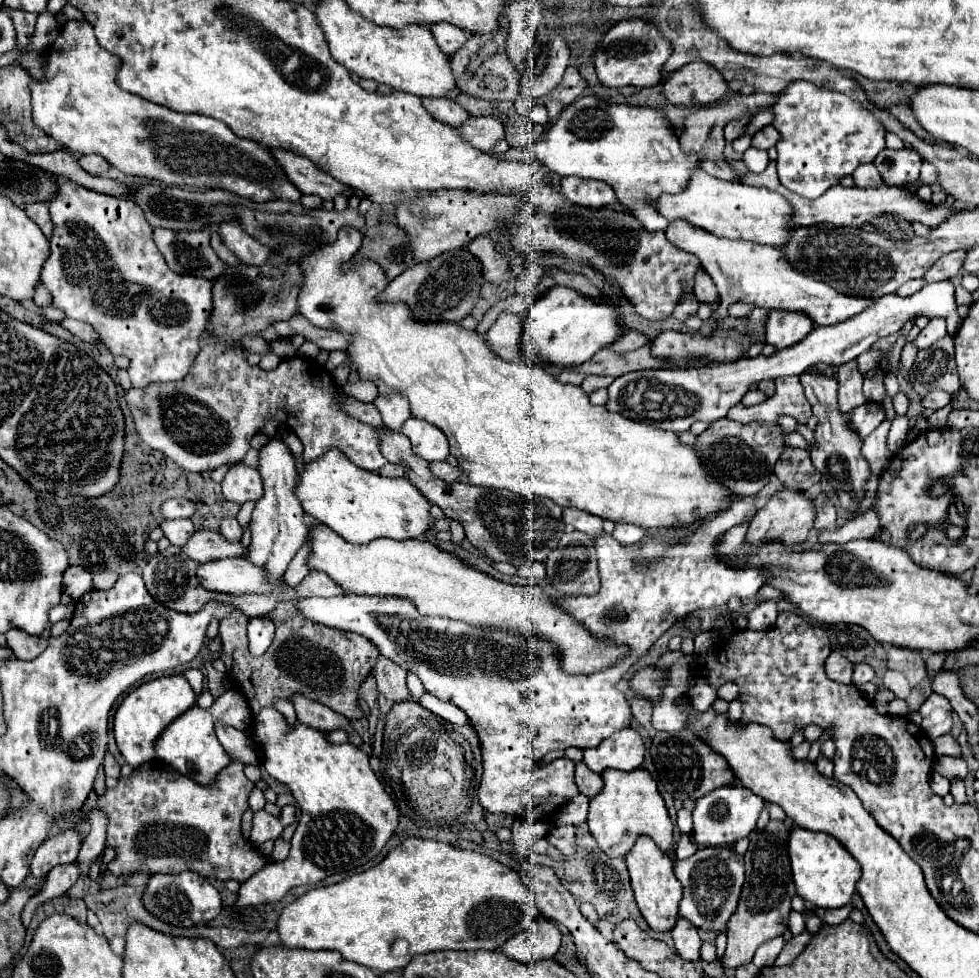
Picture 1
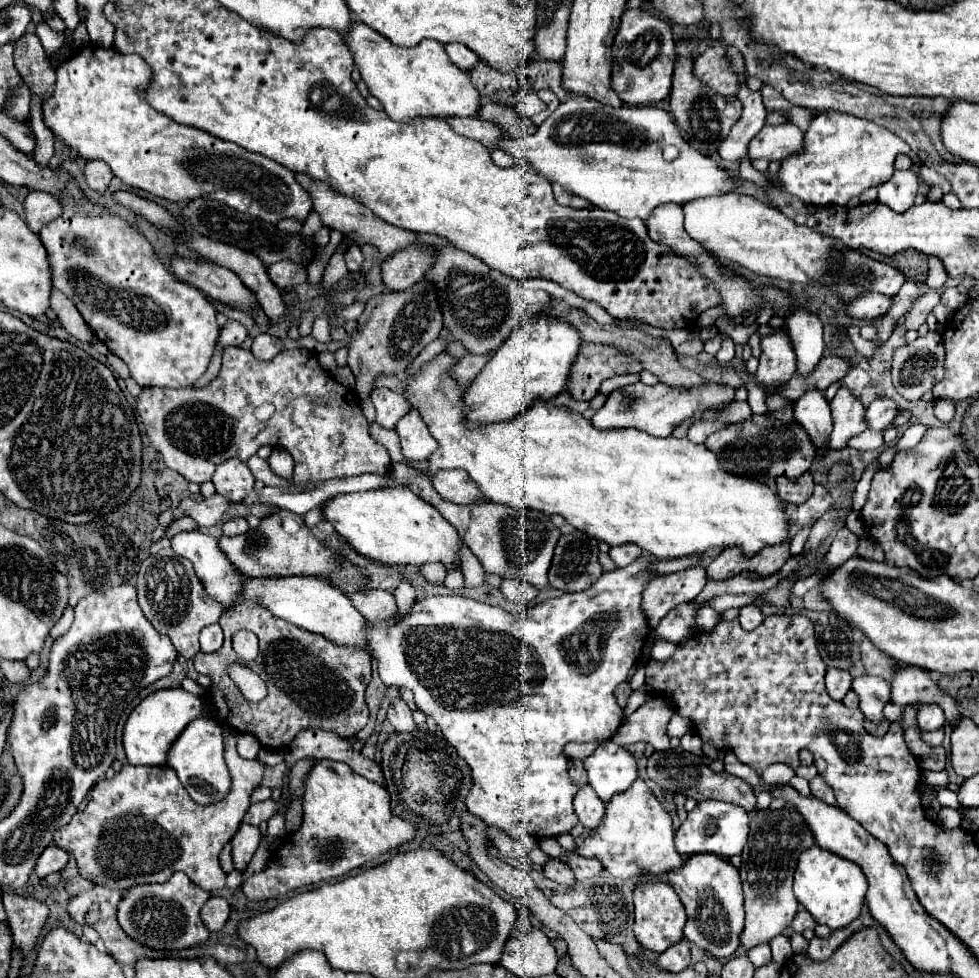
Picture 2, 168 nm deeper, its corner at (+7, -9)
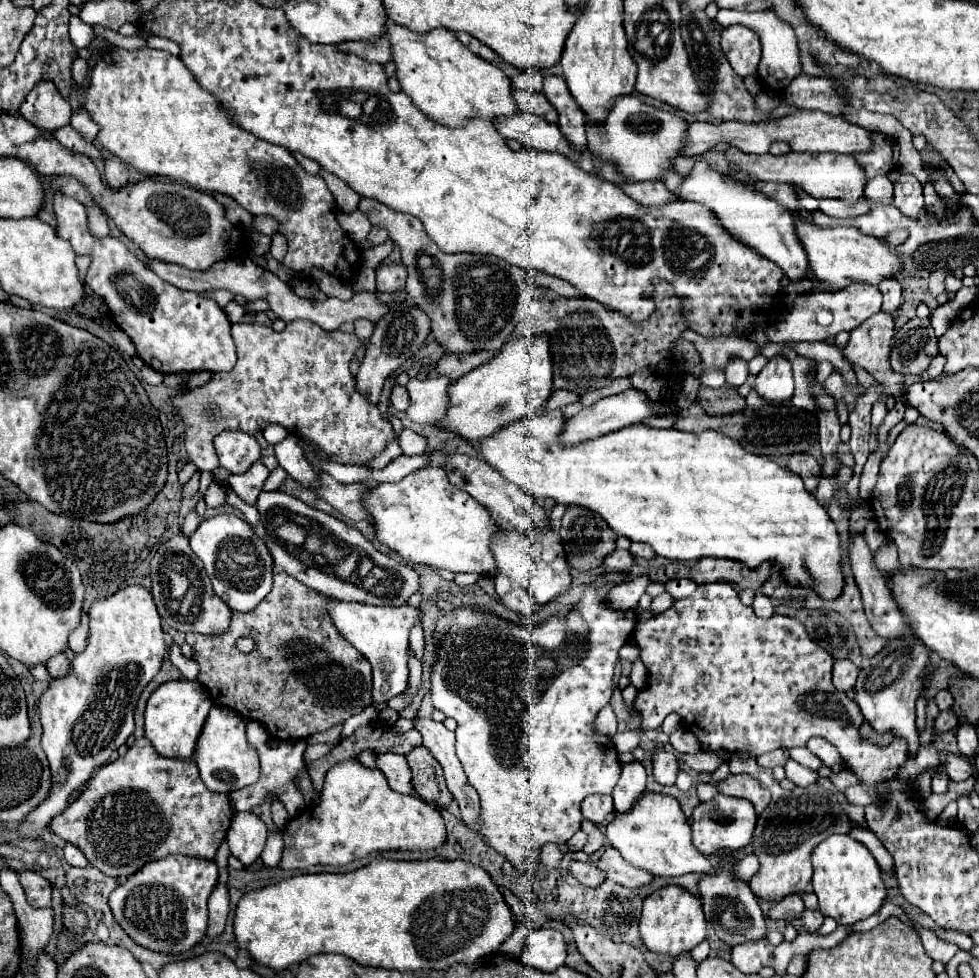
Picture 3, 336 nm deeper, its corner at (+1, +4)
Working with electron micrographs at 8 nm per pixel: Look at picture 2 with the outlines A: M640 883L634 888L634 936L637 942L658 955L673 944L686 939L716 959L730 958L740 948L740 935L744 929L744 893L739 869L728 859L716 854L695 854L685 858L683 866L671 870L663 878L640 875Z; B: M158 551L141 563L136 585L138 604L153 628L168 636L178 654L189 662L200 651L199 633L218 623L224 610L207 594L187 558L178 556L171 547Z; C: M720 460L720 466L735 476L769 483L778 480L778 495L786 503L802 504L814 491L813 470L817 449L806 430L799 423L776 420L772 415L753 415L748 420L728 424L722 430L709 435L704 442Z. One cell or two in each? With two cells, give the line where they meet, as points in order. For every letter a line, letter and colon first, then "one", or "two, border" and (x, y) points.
A: two, border (663, 878), (675, 892), (686, 912), (687, 918), (683, 927), (684, 938)
B: one
C: two, border (810, 471), (805, 471), (798, 478), (790, 479), (782, 476), (778, 480)

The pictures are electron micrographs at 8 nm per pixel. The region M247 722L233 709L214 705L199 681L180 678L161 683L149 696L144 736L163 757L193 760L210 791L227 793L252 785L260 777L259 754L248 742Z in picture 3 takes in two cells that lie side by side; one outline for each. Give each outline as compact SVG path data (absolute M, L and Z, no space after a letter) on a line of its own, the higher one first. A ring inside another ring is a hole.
M183 678L165 681L147 700L144 712L144 736L159 755L192 760L196 741L211 707L214 707L214 704L209 692L199 681Z
M214 705L209 710L201 734L196 741L192 760L197 764L201 781L210 791L232 792L259 780L261 768L259 754L248 742L247 722L248 720L229 707Z

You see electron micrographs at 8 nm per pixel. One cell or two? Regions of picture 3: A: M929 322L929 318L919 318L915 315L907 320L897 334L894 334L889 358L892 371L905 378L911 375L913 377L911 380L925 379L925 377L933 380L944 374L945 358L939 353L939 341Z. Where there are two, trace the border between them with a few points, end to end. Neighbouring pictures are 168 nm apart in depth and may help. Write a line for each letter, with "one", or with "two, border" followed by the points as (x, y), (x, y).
A: two, border (938, 352), (928, 363), (926, 376)

